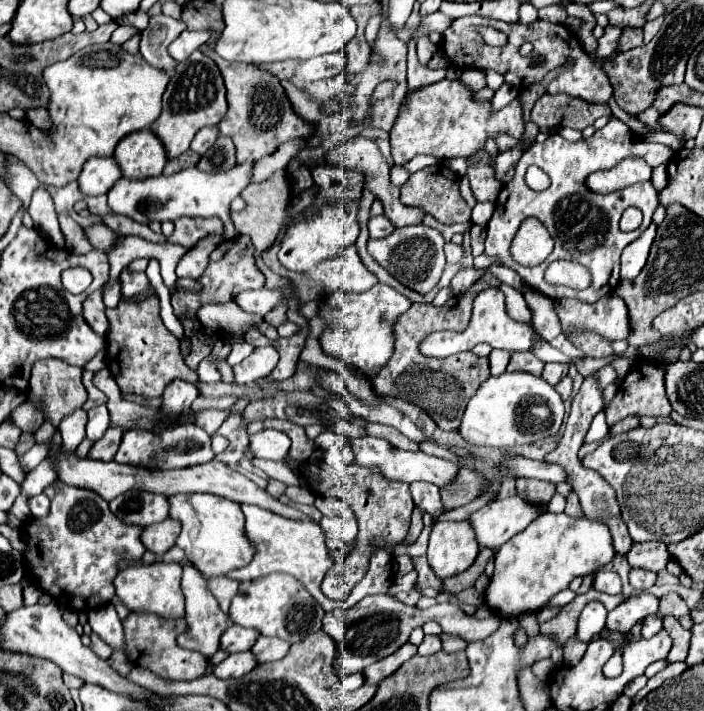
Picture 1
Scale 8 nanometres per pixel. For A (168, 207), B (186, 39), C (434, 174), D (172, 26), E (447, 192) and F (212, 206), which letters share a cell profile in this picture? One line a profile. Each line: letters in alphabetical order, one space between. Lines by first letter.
A F
B
C E
D

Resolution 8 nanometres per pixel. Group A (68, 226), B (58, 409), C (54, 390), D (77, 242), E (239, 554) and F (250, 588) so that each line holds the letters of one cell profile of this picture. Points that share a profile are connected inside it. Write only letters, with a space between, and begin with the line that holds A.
A D
B C
E
F

